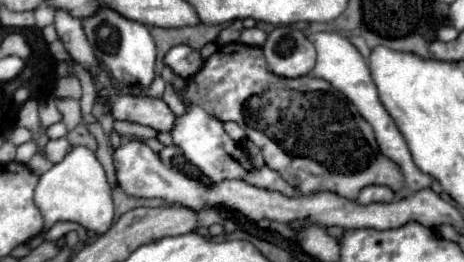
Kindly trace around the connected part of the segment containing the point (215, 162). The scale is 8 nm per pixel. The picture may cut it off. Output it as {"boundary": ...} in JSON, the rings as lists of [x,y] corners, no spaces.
{"boundary":[[[188,107],[188,111],[184,115],[176,117],[176,127],[170,131],[174,145],[184,153],[184,157],[196,165],[208,179],[212,181],[222,181],[222,179],[240,179],[246,181],[254,187],[260,189],[268,189],[268,191],[280,191],[282,195],[294,197],[296,189],[292,185],[288,185],[282,175],[278,171],[268,169],[266,165],[262,169],[252,167],[250,159],[244,155],[242,147],[236,145],[234,139],[228,137],[228,133],[222,127],[222,121],[210,117],[202,107]]]}

